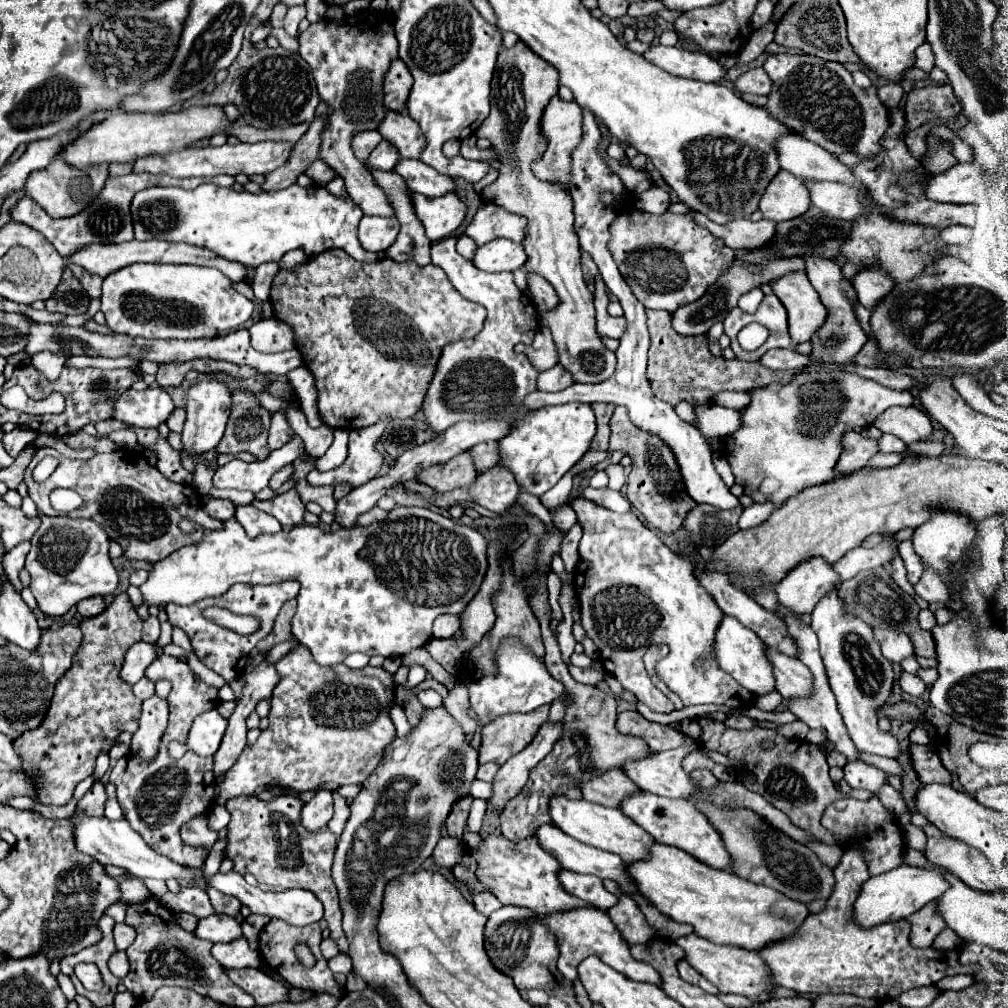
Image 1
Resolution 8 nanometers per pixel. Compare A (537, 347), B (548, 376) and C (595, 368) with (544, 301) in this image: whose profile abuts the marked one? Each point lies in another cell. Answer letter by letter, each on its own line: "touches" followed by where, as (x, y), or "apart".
A: apart
B: apart
C: touches (554, 289)

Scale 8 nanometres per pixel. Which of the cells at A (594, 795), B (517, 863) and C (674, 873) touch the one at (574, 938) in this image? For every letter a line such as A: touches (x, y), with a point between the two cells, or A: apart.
A: apart
B: touches (564, 911)
C: apart

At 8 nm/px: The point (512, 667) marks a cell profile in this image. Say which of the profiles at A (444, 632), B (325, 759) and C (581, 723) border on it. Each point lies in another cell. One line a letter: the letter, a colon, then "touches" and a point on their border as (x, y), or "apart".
A: apart
B: apart
C: touches (558, 681)

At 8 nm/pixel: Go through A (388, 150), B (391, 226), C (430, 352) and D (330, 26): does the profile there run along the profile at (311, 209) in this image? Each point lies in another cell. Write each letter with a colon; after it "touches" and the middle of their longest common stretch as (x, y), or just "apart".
A: apart
B: touches (360, 240)
C: touches (347, 254)
D: touches (356, 203)

